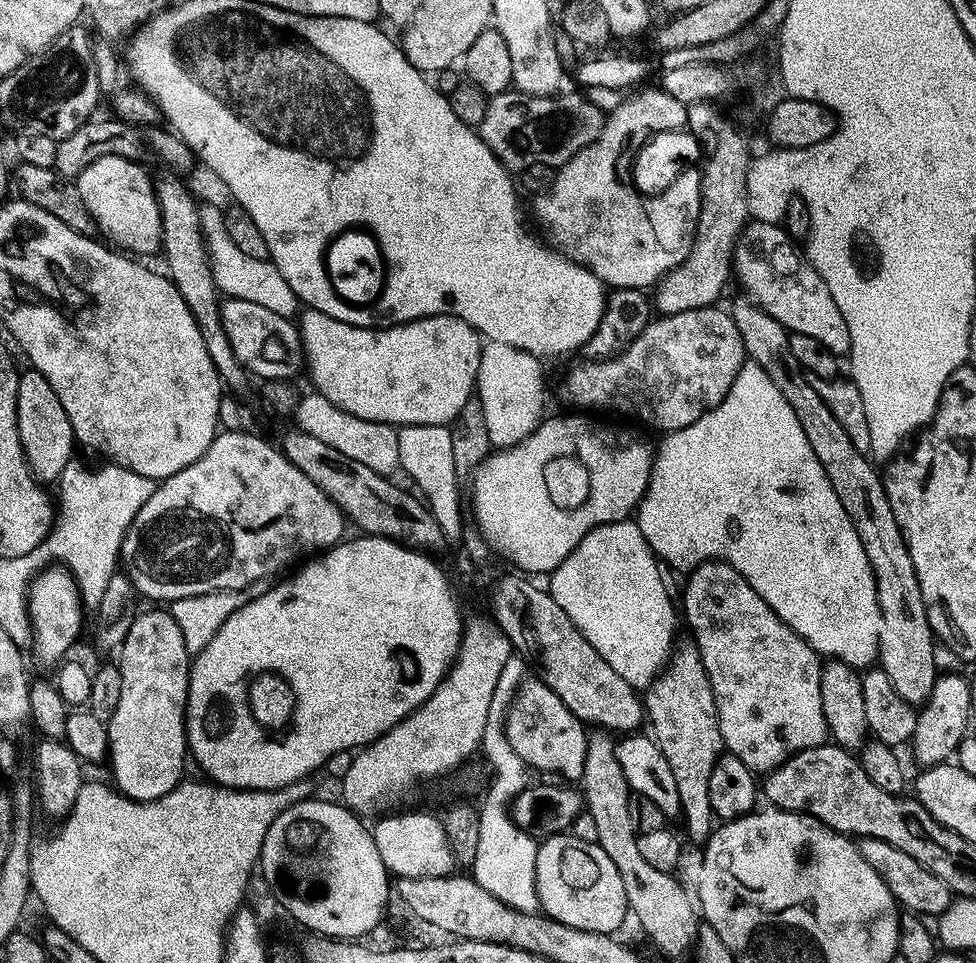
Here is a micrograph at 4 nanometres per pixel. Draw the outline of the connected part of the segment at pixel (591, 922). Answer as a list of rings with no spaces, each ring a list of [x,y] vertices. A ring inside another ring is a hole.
[[[565,834],[547,837],[540,844],[536,871],[540,907],[560,924],[583,932],[597,932],[599,936],[612,936],[630,916],[626,886],[622,886],[622,874],[610,862],[610,854],[588,840]]]

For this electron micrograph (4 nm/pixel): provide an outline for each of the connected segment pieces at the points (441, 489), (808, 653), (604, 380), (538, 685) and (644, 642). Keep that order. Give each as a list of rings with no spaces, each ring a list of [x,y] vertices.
[[[405,425],[398,430],[399,449],[401,451],[400,467],[420,488],[419,493],[425,498],[435,521],[442,527],[445,545],[461,547],[466,520],[460,504],[460,479],[457,476],[453,447],[453,434],[447,425],[418,427]]]
[[[719,562],[704,564],[701,568],[691,573],[687,580],[688,585],[684,588],[682,616],[683,619],[684,616],[688,619],[688,628],[692,631],[693,638],[696,639],[693,640],[694,646],[700,652],[704,669],[708,675],[708,681],[711,682],[714,690],[716,709],[720,711],[720,729],[722,730],[725,749],[731,755],[742,758],[742,762],[746,762],[746,766],[753,774],[767,774],[776,771],[787,760],[797,756],[799,752],[805,752],[811,748],[821,748],[823,744],[829,743],[828,723],[826,722],[826,714],[822,710],[822,660],[818,653],[797,632],[790,630],[790,626],[786,626],[786,622],[782,622],[782,618],[778,618],[778,614],[774,614],[774,610],[770,605],[750,586],[750,582],[746,582],[746,578],[742,578],[742,574],[738,574],[738,570],[734,570],[728,564]]]
[[[720,306],[686,311],[653,321],[629,349],[617,358],[601,362],[581,362],[565,378],[560,392],[566,403],[576,407],[573,409],[587,410],[589,413],[621,412],[624,416],[633,416],[634,419],[657,428],[660,434],[671,434],[694,426],[694,422],[719,409],[730,394],[738,374],[744,369],[749,359],[747,356],[744,336],[740,333],[735,318],[727,316]]]
[[[528,678],[520,685],[520,693],[516,696],[516,700],[508,712],[508,721],[504,723],[504,729],[508,735],[510,746],[514,746],[518,758],[522,758],[529,769],[536,771],[537,768],[540,772],[561,776],[564,779],[561,781],[564,782],[583,781],[586,770],[589,729],[581,720],[574,718],[574,714],[566,708],[566,702],[562,702],[562,698],[558,698],[558,694],[554,694],[554,690],[550,690],[550,686],[543,680]]]
[[[625,522],[622,524],[605,524],[602,528],[596,528],[590,533],[585,540],[578,546],[578,550],[574,550],[574,554],[570,554],[570,558],[566,558],[566,562],[562,562],[562,566],[558,566],[556,572],[551,573],[550,591],[554,602],[558,602],[558,606],[562,606],[562,610],[566,610],[566,614],[570,614],[570,622],[574,622],[574,626],[578,626],[578,630],[586,638],[586,642],[590,642],[590,646],[594,646],[594,650],[598,650],[598,654],[602,654],[602,658],[606,658],[606,662],[610,662],[610,670],[614,670],[614,674],[618,674],[618,678],[622,678],[631,688],[637,690],[647,690],[652,687],[653,682],[660,677],[660,673],[668,667],[673,655],[674,647],[672,643],[676,640],[676,616],[678,620],[678,608],[672,605],[672,596],[664,588],[628,588],[631,584],[660,584],[664,580],[664,576],[660,573],[662,569],[661,561],[652,552],[652,547],[646,542],[646,538],[642,538],[642,530],[639,523]]]

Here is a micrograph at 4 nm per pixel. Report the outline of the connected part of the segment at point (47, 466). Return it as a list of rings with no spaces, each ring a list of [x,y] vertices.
[[[35,370],[25,371],[18,386],[18,434],[22,438],[22,450],[28,459],[28,468],[41,485],[55,485],[77,455],[78,441],[72,419],[66,415],[62,398],[50,386],[48,377]]]

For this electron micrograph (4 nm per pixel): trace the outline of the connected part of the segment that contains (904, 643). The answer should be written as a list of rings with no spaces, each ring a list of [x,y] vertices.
[[[763,315],[762,322],[764,323],[764,357],[762,357],[764,369],[769,374],[771,381],[782,390],[782,396],[786,398],[795,414],[798,415],[798,420],[802,424],[806,436],[810,438],[812,443],[821,443],[818,448],[820,460],[824,467],[828,469],[828,477],[846,510],[846,514],[852,519],[858,530],[858,538],[862,538],[862,546],[870,558],[870,566],[876,575],[878,598],[882,610],[879,658],[882,671],[890,678],[894,690],[900,695],[900,699],[905,705],[917,704],[917,706],[923,706],[931,698],[938,679],[938,671],[936,672],[938,640],[928,621],[928,607],[925,606],[922,598],[922,586],[918,582],[918,570],[914,570],[914,558],[910,558],[908,544],[905,542],[902,530],[894,518],[894,510],[888,501],[881,473],[876,473],[875,466],[877,467],[877,465],[865,453],[860,452],[854,446],[854,442],[850,442],[846,430],[842,430],[841,424],[830,413],[830,408],[826,406],[822,398],[818,398],[815,385],[807,378],[803,368],[794,358],[794,352],[790,348],[791,335],[780,322],[769,315]]]

